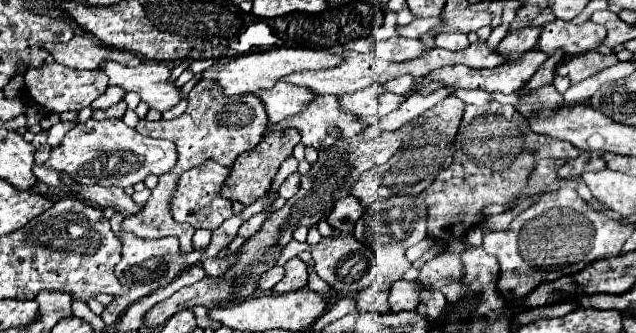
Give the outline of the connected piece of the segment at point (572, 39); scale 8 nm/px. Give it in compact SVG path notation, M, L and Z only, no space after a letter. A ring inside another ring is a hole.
M555 20L541 26L537 48L547 54L555 54L557 50L561 50L569 56L579 56L583 52L591 52L597 46L601 46L605 34L607 30L601 24L595 24L591 20L583 24Z

